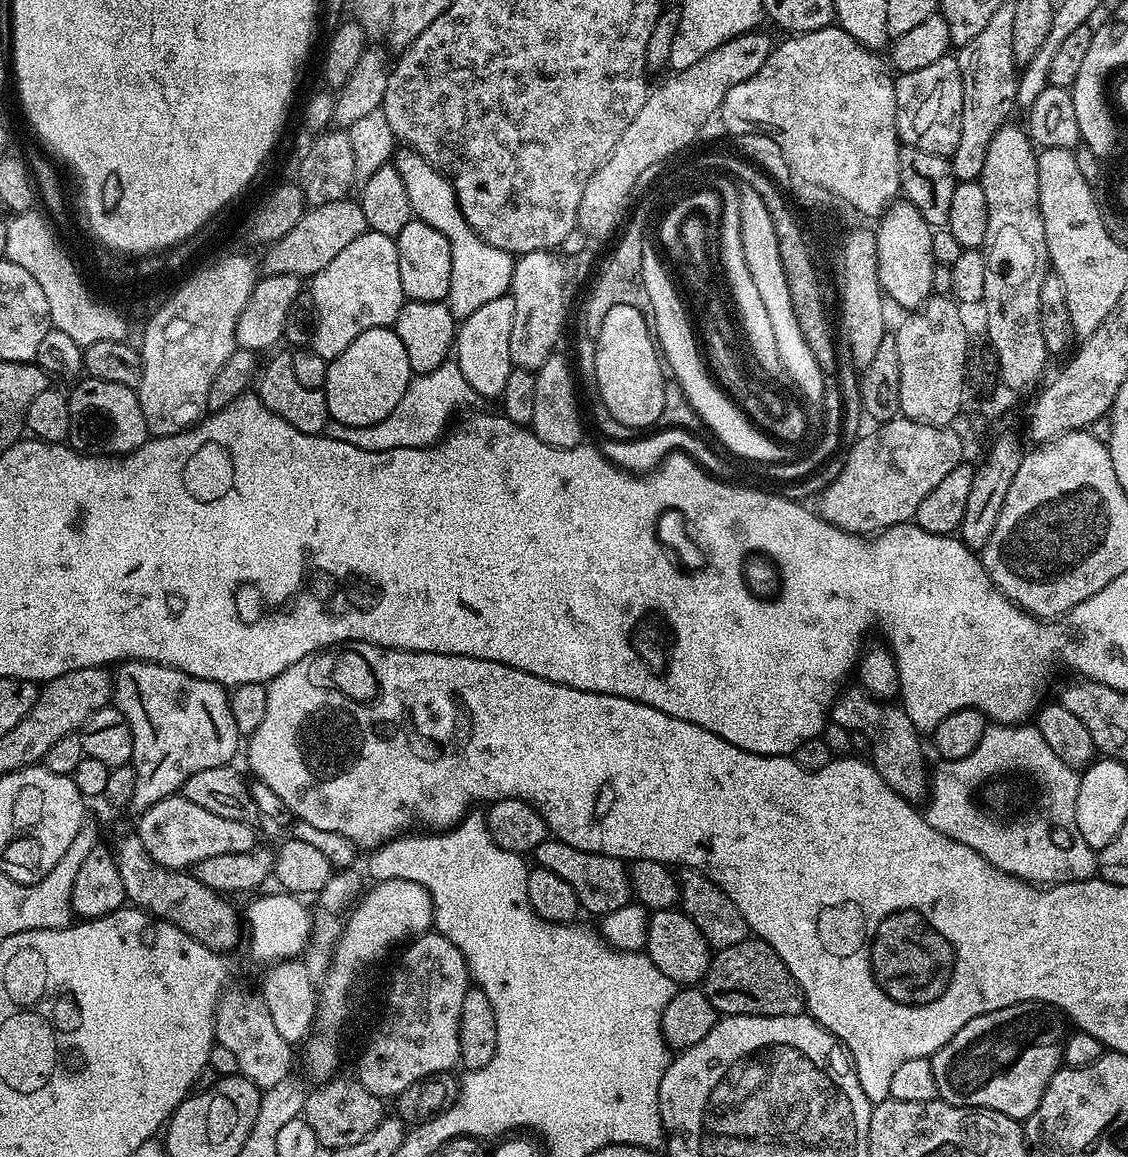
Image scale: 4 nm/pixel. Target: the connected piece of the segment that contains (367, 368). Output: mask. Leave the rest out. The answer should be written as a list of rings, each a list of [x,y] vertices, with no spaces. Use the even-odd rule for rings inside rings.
[[[395,327],[366,330],[328,365],[322,389],[328,415],[337,424],[355,428],[382,422],[382,418],[402,402],[402,394],[406,394],[406,386],[413,375],[410,360],[406,358],[406,348],[402,346]]]

